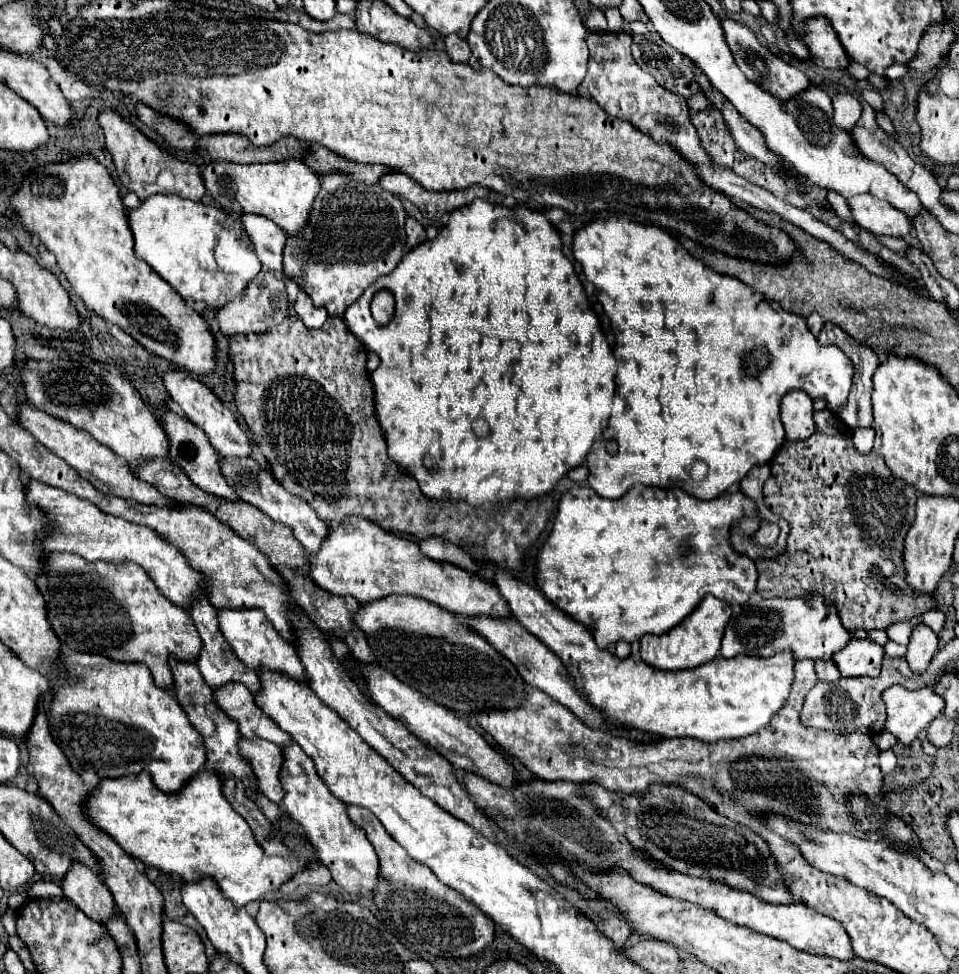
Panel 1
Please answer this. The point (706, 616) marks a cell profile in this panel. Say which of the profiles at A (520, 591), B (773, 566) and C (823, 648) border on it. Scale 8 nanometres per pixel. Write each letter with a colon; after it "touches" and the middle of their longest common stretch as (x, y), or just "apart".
A: touches (676, 669)
B: apart
C: touches (724, 630)

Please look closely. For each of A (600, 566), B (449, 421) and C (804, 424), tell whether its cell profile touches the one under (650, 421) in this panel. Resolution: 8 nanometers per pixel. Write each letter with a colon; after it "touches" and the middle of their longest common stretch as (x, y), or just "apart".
A: touches (653, 485)
B: touches (614, 381)
C: touches (780, 406)

